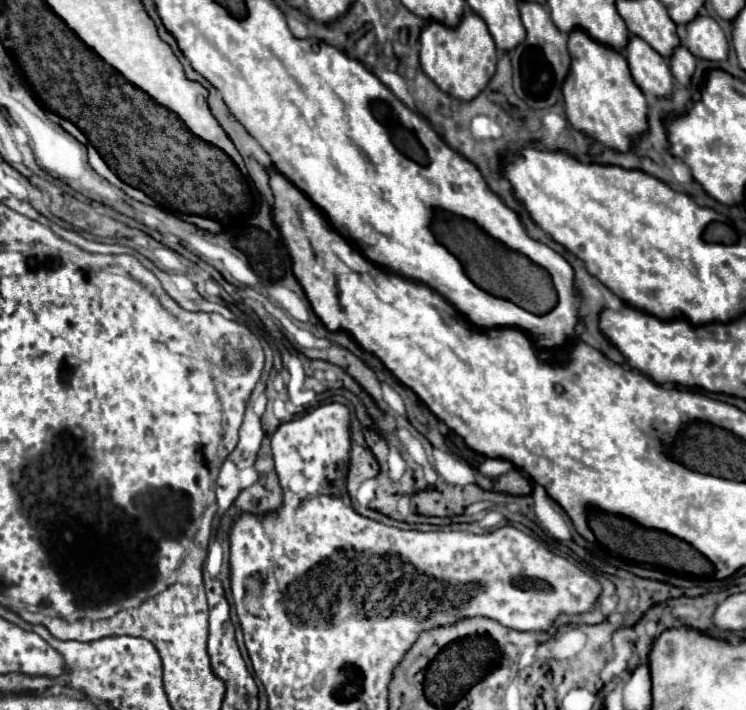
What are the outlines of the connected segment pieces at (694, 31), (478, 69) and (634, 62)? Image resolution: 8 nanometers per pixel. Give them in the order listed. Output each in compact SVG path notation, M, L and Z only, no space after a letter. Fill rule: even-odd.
M698 16L688 26L688 36L682 42L696 58L702 60L726 60L728 58L728 42L718 26L718 22L710 16Z
M468 12L452 30L440 22L430 22L420 34L420 66L424 74L448 96L458 100L476 98L496 72L496 46L488 26L480 16Z
M632 36L626 46L626 60L632 72L634 82L644 94L656 98L670 98L674 88L674 76L670 72L670 64L664 56L660 56L652 46L648 46L642 38Z

